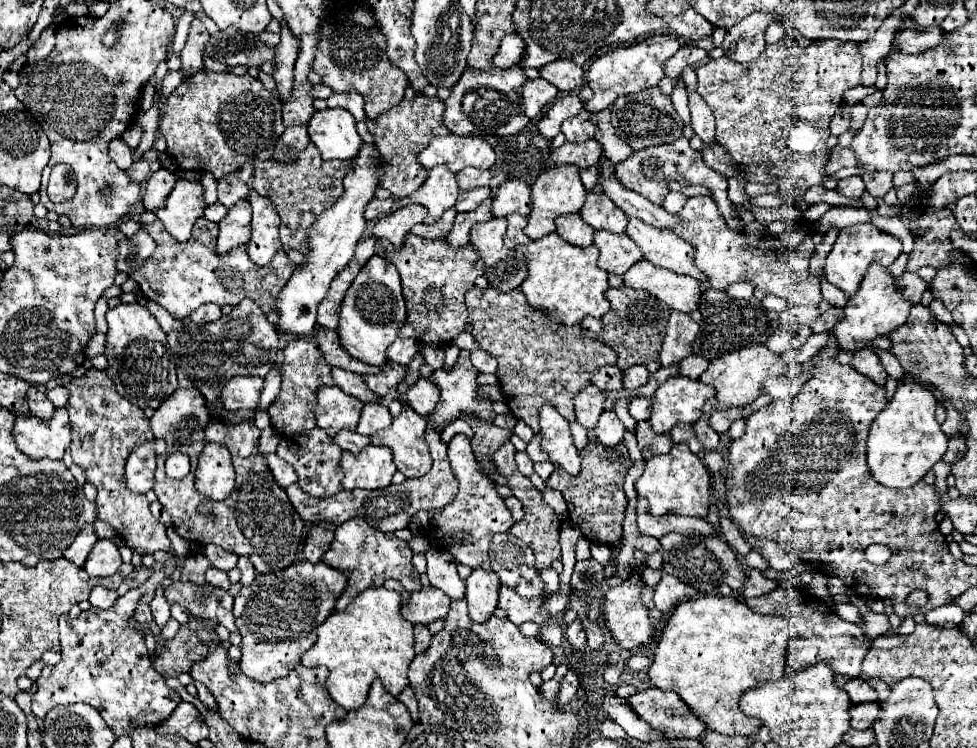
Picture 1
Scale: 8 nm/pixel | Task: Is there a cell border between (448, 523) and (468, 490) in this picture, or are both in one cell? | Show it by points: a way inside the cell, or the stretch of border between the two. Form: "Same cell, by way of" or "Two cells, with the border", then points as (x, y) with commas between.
Same cell, by way of (458, 507)

